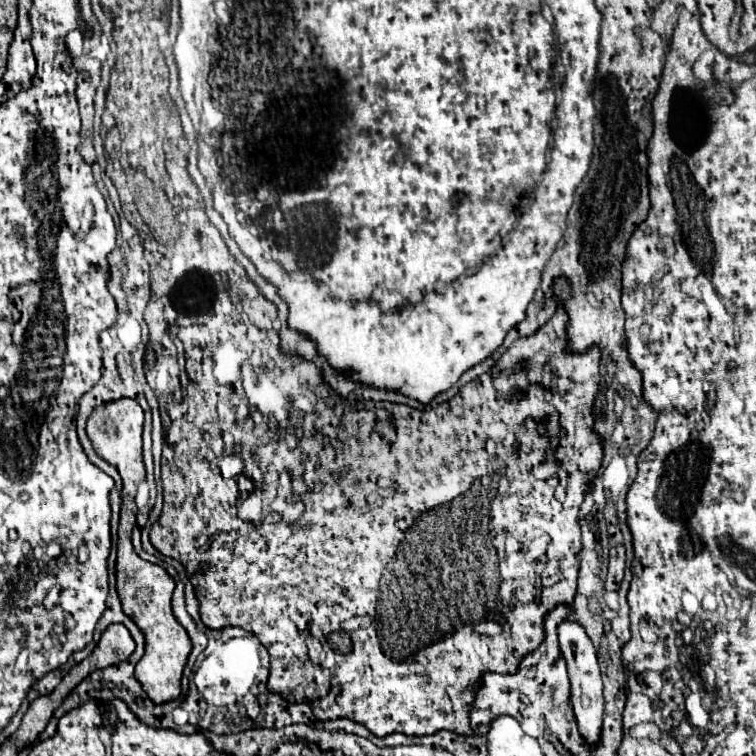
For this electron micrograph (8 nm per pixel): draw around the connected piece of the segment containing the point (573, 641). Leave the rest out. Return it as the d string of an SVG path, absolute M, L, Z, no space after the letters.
M577 623L559 625L559 645L567 661L567 671L571 681L571 705L575 711L579 733L589 747L595 747L601 739L601 725L603 725L603 683L601 683L601 671L597 665L597 653L585 629Z

